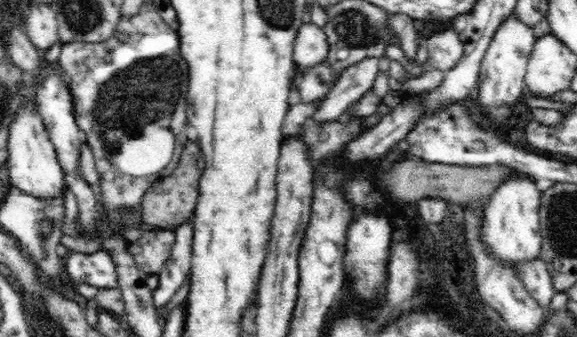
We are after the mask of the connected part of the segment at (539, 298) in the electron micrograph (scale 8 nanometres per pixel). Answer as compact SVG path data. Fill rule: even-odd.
M541 258L522 264L517 269L517 275L523 281L528 294L542 307L550 305L556 295L552 278L546 269L546 264Z

